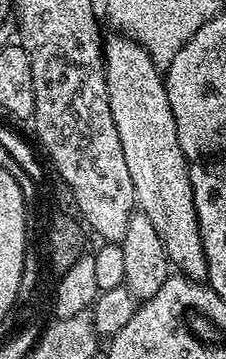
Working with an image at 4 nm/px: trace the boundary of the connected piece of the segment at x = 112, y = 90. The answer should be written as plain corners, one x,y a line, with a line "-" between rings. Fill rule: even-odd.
113,35
104,42
105,78
107,95
111,103
111,119
119,131
119,143
123,143
123,159
127,159
127,171
131,171
131,187
135,191
136,208
147,219
151,219
156,234
163,243
163,251
169,256
170,266
177,265
190,281
204,282
209,276
207,259
203,251
203,239
199,231
199,219
195,211
195,199
189,178
190,162
179,147
179,135
175,131
175,115
171,115
171,103
167,99
165,78
162,70
151,59
151,55
136,41
124,36

